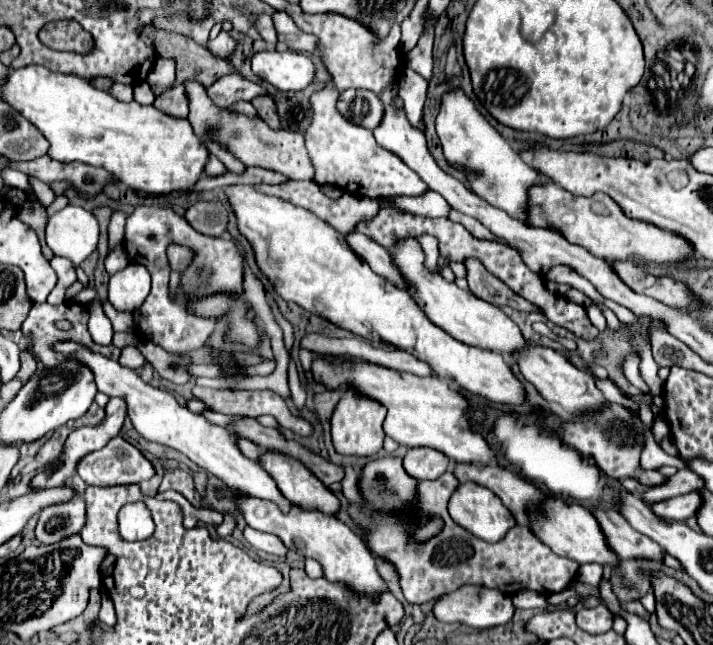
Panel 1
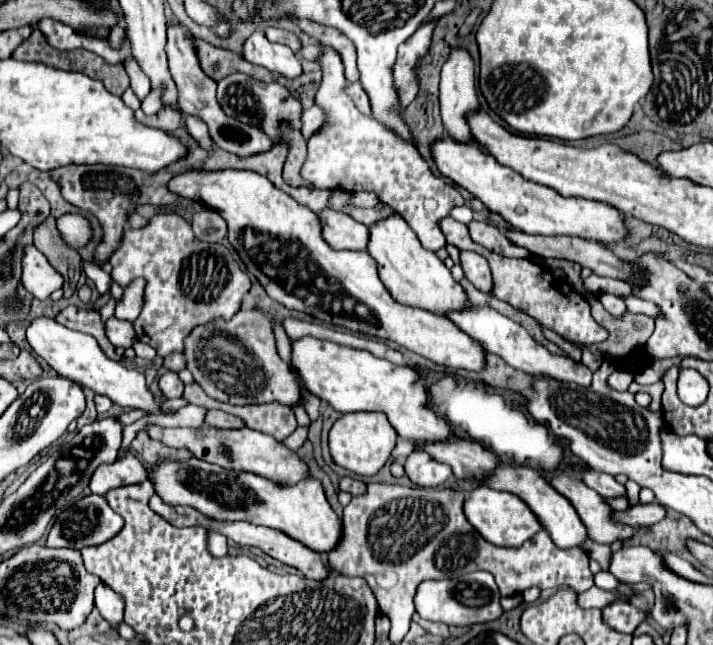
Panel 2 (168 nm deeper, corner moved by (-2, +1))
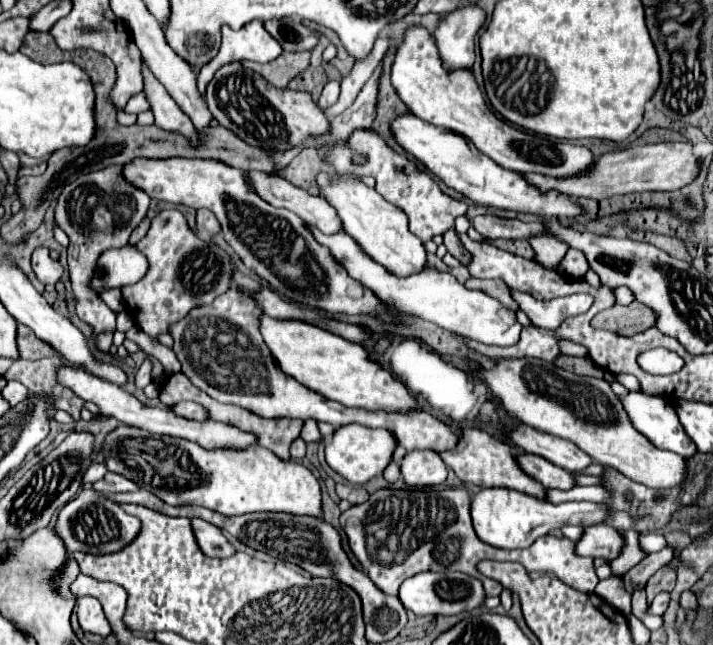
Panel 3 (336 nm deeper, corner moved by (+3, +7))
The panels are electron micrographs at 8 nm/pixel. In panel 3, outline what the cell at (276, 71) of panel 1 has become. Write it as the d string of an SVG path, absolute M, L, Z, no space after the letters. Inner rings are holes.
M253 21L249 25L243 25L239 31L233 31L229 27L223 29L223 43L219 53L213 57L213 61L205 63L199 69L197 75L197 89L201 99L205 99L205 89L213 77L213 73L231 61L257 61L257 63L269 63L275 61L283 53L281 45L269 37L261 21Z

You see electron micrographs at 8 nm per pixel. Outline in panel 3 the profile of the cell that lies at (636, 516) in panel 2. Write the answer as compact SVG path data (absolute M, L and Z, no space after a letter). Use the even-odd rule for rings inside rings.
M481 489L471 497L471 517L473 517L473 527L477 537L501 549L525 549L537 537L557 531L565 525L583 525L583 527L601 525L607 523L611 515L613 511L605 503L569 501L569 503L555 505L513 489Z

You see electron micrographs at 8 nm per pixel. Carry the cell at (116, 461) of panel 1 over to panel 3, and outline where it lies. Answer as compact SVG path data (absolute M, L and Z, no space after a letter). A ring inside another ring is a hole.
M107 471L103 479L93 483L93 489L101 493L123 493L123 491L137 491L137 485L119 473Z

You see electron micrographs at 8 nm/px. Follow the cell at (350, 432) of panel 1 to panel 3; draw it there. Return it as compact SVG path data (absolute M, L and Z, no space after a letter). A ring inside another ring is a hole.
M341 425L335 429L331 441L325 445L325 459L333 471L343 475L349 483L363 485L371 477L383 473L383 469L391 463L391 455L397 443L395 437L387 429L371 429L365 425Z

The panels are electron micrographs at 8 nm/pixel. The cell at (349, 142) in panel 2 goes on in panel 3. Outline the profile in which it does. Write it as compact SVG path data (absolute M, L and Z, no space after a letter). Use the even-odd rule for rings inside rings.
M355 129L345 139L345 143L319 149L317 153L325 163L329 163L343 177L349 177L349 175L371 175L371 177L375 177L377 193L381 193L383 199L401 207L407 213L409 231L413 231L413 235L417 235L423 243L433 239L435 235L443 235L447 229L453 227L455 217L459 217L467 211L467 203L453 199L451 195L443 193L441 187L437 185L437 181L427 171L419 169L413 161L409 161L407 157L393 151L377 131ZM353 157L363 157L365 161L353 163Z

